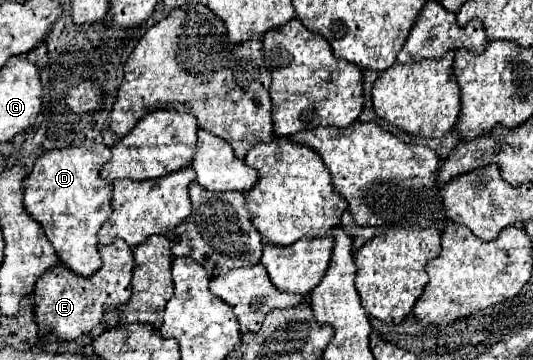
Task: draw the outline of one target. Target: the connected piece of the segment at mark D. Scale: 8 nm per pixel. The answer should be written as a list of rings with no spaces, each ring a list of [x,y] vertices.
[[[84,142],[82,146],[42,154],[36,160],[34,170],[24,178],[24,210],[42,224],[60,262],[84,278],[92,276],[102,266],[96,234],[112,214],[112,182],[100,178],[102,164],[108,160],[110,148],[106,144]]]

